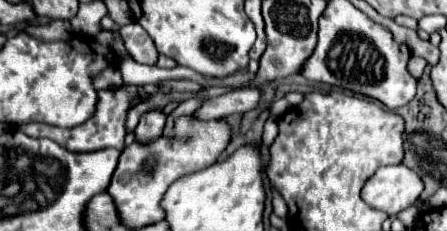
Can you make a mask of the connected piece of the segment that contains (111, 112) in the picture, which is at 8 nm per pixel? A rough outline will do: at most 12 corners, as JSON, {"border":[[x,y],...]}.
{"border":[[137,87],[97,91],[95,113],[71,129],[17,123],[69,151],[121,151]]}

